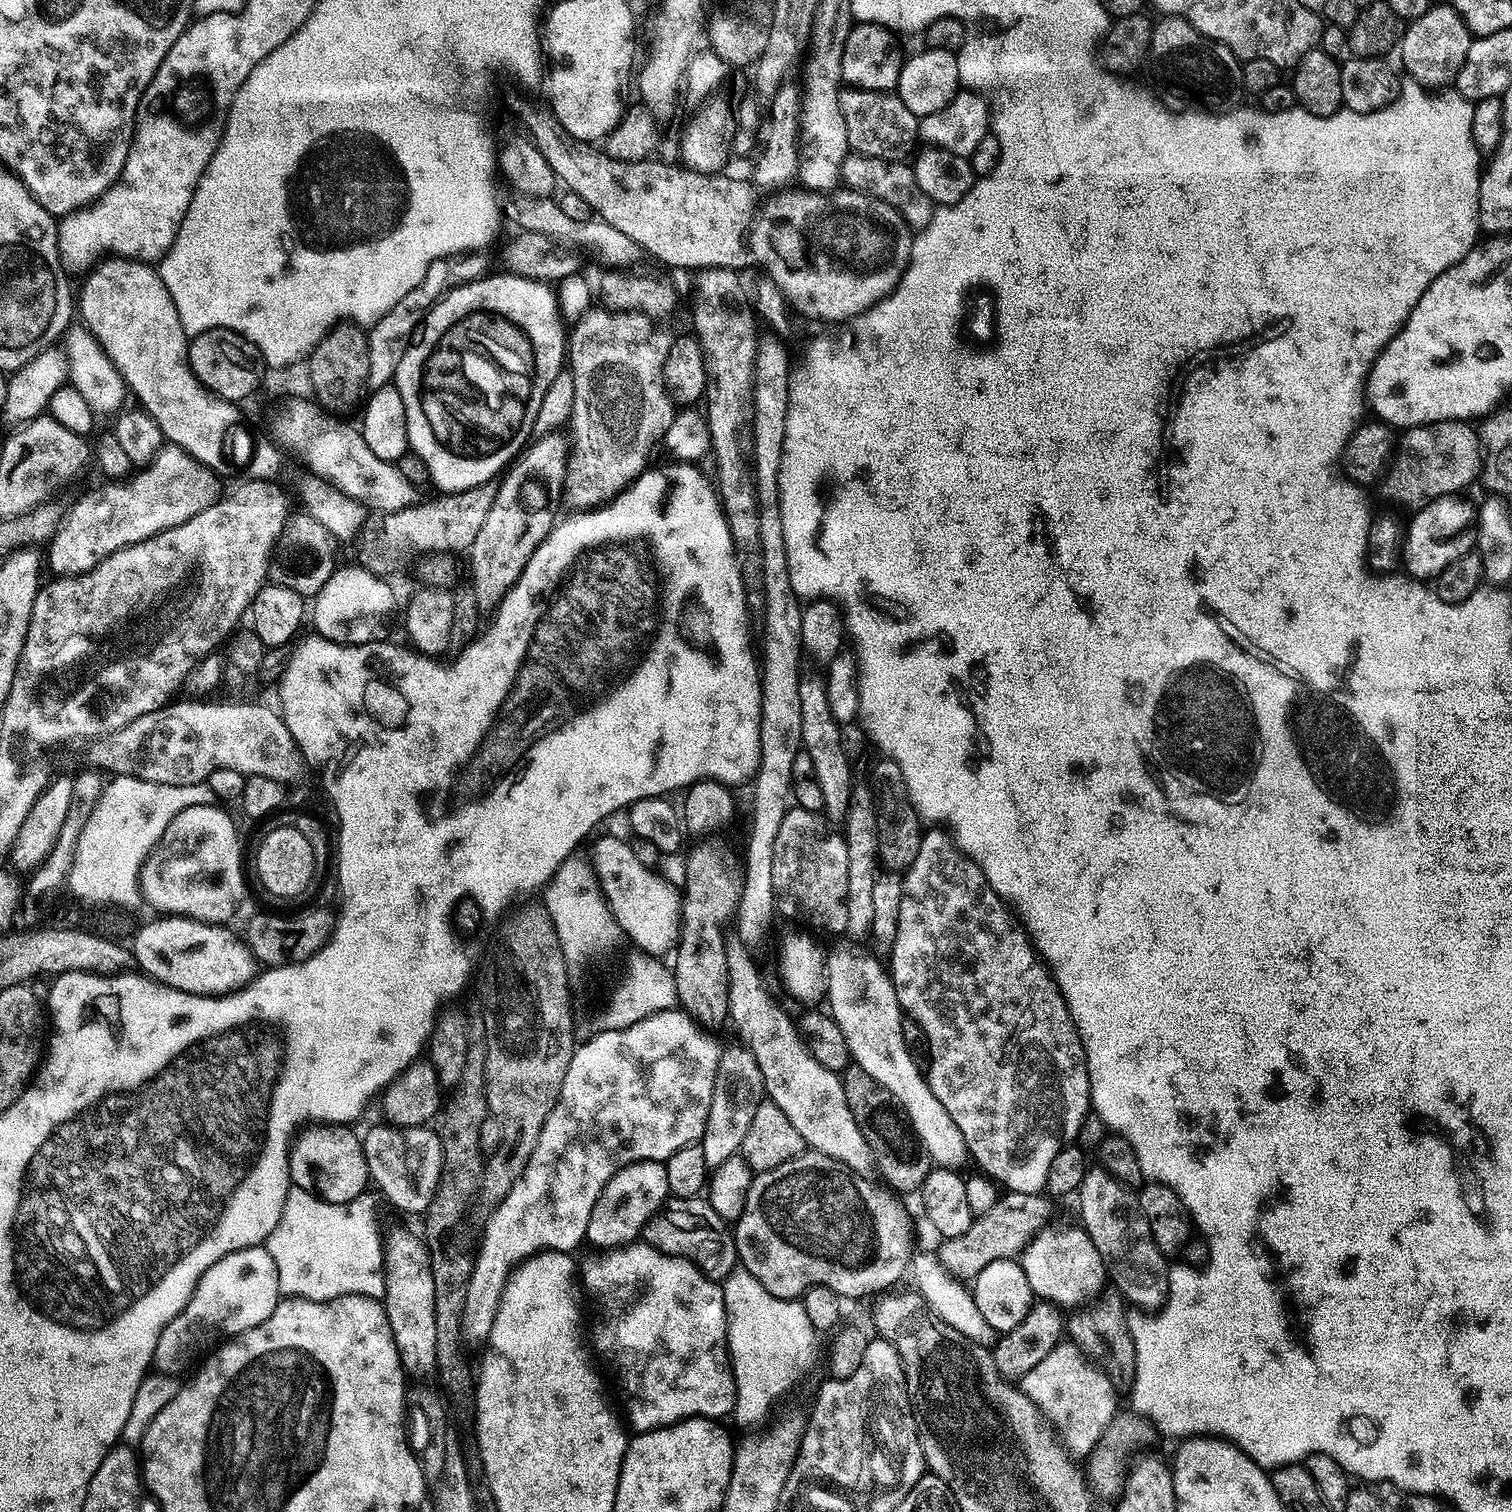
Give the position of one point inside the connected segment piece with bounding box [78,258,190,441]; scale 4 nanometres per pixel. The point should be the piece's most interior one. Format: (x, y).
(131, 311)

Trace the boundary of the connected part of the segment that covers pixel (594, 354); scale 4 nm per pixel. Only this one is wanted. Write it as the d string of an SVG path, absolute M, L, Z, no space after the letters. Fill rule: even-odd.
M603 306L593 307L575 321L573 330L567 337L566 344L566 364L570 369L574 380L574 406L570 421L572 436L570 435L570 447L568 450L568 465L566 466L566 478L564 479L563 503L568 504L574 510L596 510L601 506L611 502L620 495L624 489L635 483L643 472L649 467L648 459L652 456L652 451L656 448L656 443L664 435L671 433L674 428L674 405L672 399L668 397L668 391L664 385L664 367L666 366L666 354L670 350L673 337L667 336L664 332L659 332L657 325L640 312L613 312Z

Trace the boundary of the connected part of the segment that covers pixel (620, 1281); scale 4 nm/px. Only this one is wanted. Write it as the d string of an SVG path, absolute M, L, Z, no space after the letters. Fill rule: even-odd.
M633 1242L619 1247L609 1247L600 1252L601 1256L592 1256L582 1264L582 1288L592 1299L592 1328L590 1324L590 1344L595 1355L604 1359L606 1367L612 1371L616 1384L620 1387L620 1400L624 1403L624 1412L628 1415L627 1423L636 1427L637 1433L653 1432L655 1428L664 1428L667 1424L677 1424L679 1420L691 1420L694 1416L724 1418L736 1406L736 1375L732 1369L732 1357L728 1350L728 1323L724 1290L717 1281L710 1279L698 1265L690 1263L683 1256L671 1256L660 1252L654 1246L643 1242Z

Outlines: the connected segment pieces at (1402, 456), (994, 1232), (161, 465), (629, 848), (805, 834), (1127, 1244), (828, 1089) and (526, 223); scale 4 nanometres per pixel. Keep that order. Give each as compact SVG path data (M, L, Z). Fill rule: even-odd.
M1439 420L1437 424L1423 424L1417 428L1409 428L1403 433L1404 436L1399 437L1398 447L1395 449L1394 455L1390 461L1390 467L1387 469L1386 475L1383 477L1382 485L1384 484L1384 492L1392 500L1397 500L1400 504L1405 504L1409 510L1423 508L1425 503L1429 500L1437 500L1440 496L1450 496L1453 494L1463 493L1463 488L1468 488L1472 483L1477 483L1478 477L1481 475L1484 466L1484 454L1480 442L1480 433L1471 423L1462 420Z
M1005 1191L986 1214L973 1219L966 1234L958 1234L958 1238L941 1243L939 1267L961 1282L972 1282L990 1262L1019 1257L1051 1221L1048 1220L1052 1216L1051 1203L1053 1201L1044 1194Z
M165 443L153 460L139 470L133 471L131 476L115 482L104 482L101 488L86 493L81 500L73 504L69 512L63 513L60 526L46 548L47 567L49 564L56 571L53 573L57 577L76 576L88 572L97 562L122 550L127 544L137 544L162 530L173 528L194 518L194 514L206 510L220 499L222 489L219 478L215 471L197 461L186 449L176 444Z
M616 836L595 837L591 861L601 879L601 891L608 902L621 931L637 944L641 953L664 958L680 942L680 925L684 902L682 892L664 876L655 872L655 867L641 862L631 843Z
M791 807L784 816L772 846L771 886L776 895L776 909L786 918L804 920L834 934L847 931L846 897L849 893L846 844L843 835L836 831L821 814L805 808Z
M1099 1166L1089 1167L1082 1178L1078 1193L1080 1199L1080 1216L1082 1227L1094 1242L1098 1254L1102 1254L1106 1265L1106 1276L1111 1287L1124 1297L1129 1305L1140 1310L1159 1310L1168 1299L1168 1269L1169 1261L1164 1253L1158 1250L1154 1242L1154 1234L1150 1234L1150 1222L1146 1222L1146 1214L1142 1214L1137 1193L1131 1188L1119 1184L1117 1180Z
M734 928L724 933L727 974L728 974L728 1009L729 1019L735 1024L741 1041L748 1047L758 1062L762 1072L764 1090L767 1099L772 1100L790 1122L797 1127L798 1134L802 1135L805 1145L813 1151L826 1154L835 1160L842 1161L853 1172L869 1173L873 1169L872 1152L866 1145L862 1132L854 1121L846 1102L843 1079L830 1070L826 1070L810 1055L797 1030L793 1017L789 1017L778 1005L773 1004L768 992L764 989L762 978L755 962L750 958L750 950L742 943L739 934Z
M517 195L517 200L505 203L502 208L503 215L508 216L522 232L537 232L546 234L556 244L577 253L589 252L592 256L597 256L602 263L608 264L612 270L628 270L636 264L642 257L642 249L634 238L628 238L622 234L622 230L614 230L614 226L607 224L605 220L593 218L586 222L578 222L569 218L567 214L562 214L559 203L550 198L529 198L527 195Z

